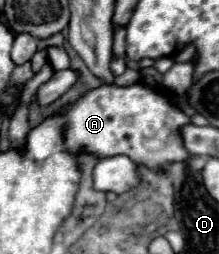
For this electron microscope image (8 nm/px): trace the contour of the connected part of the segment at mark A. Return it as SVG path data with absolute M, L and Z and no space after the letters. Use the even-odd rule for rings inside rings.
M142 82L132 86L102 84L100 88L88 90L82 98L78 98L78 102L64 106L64 114L68 118L64 146L74 154L80 150L102 158L126 154L136 164L144 164L148 168L162 168L168 162L186 160L190 156L178 134L178 128L188 124L190 118L180 108L172 106L168 96L148 88ZM164 128L166 136L160 136Z

